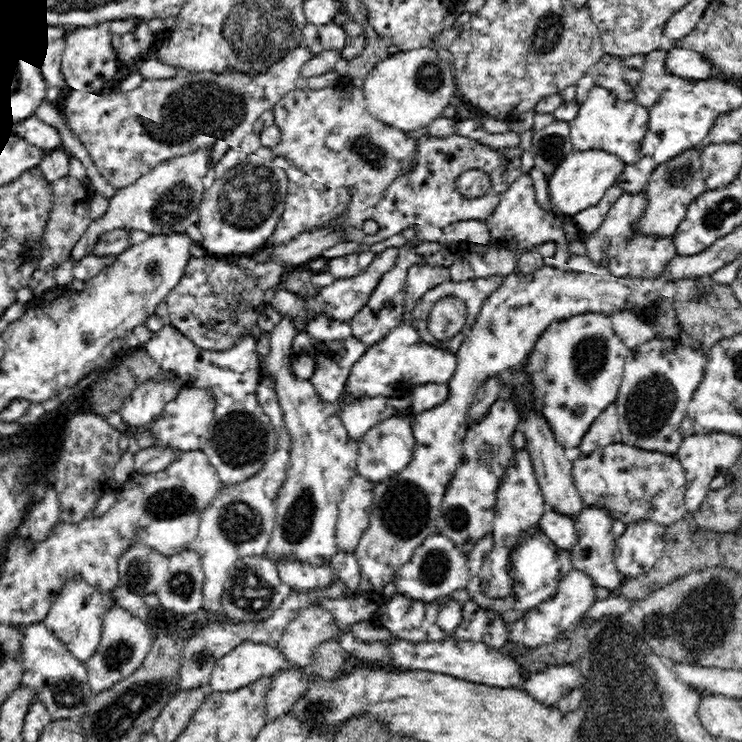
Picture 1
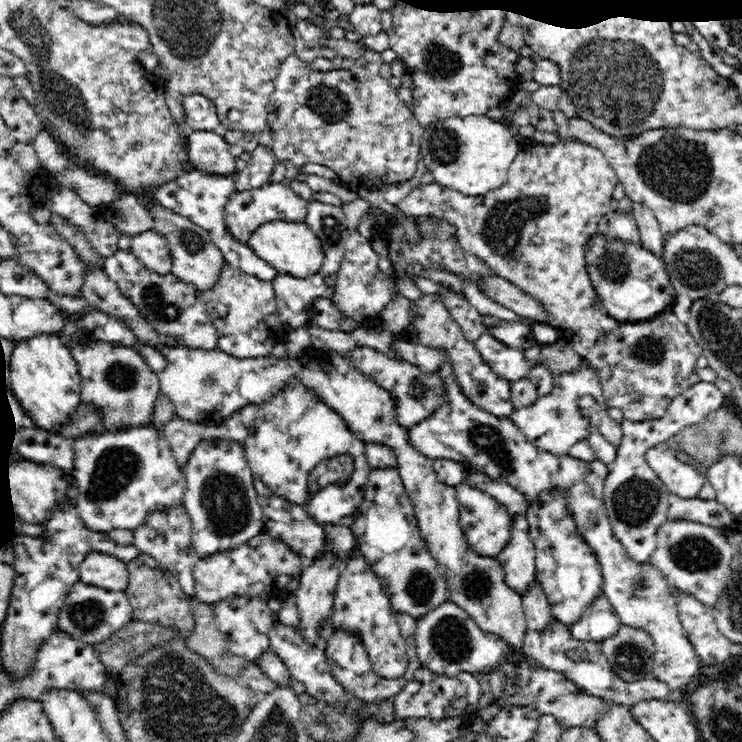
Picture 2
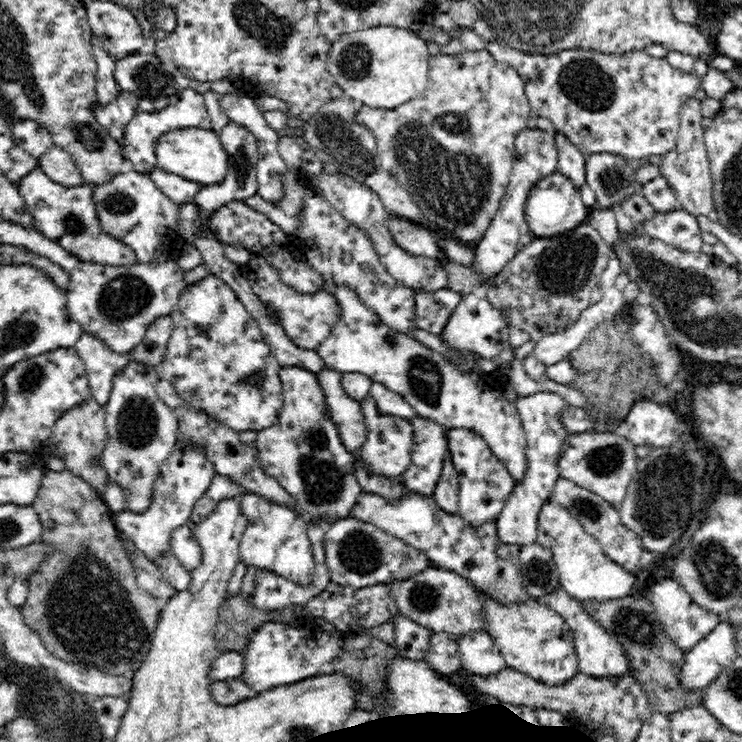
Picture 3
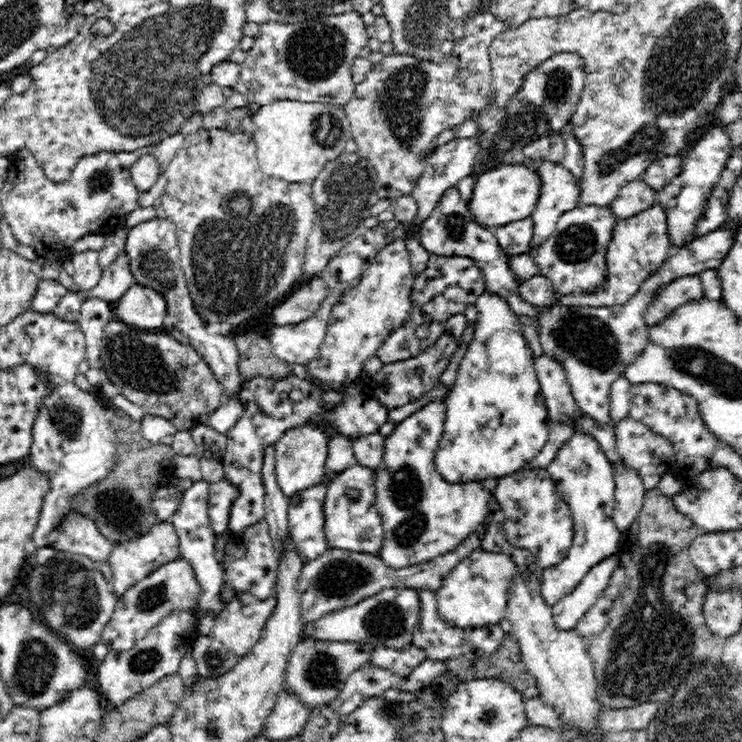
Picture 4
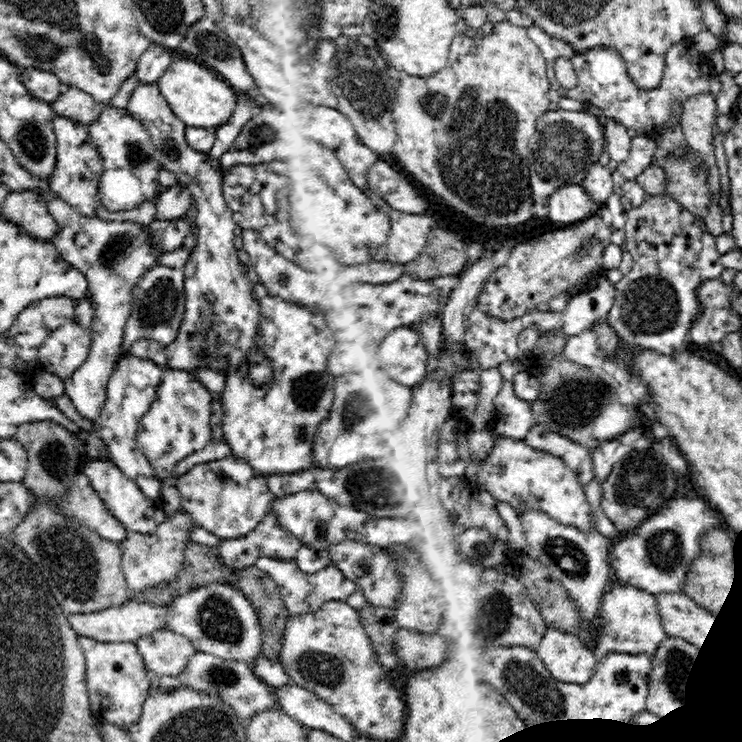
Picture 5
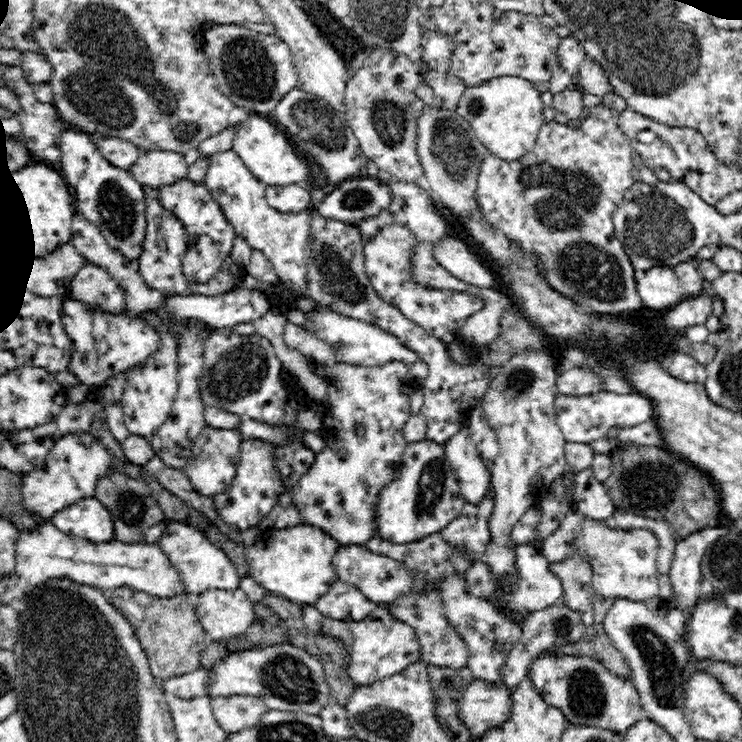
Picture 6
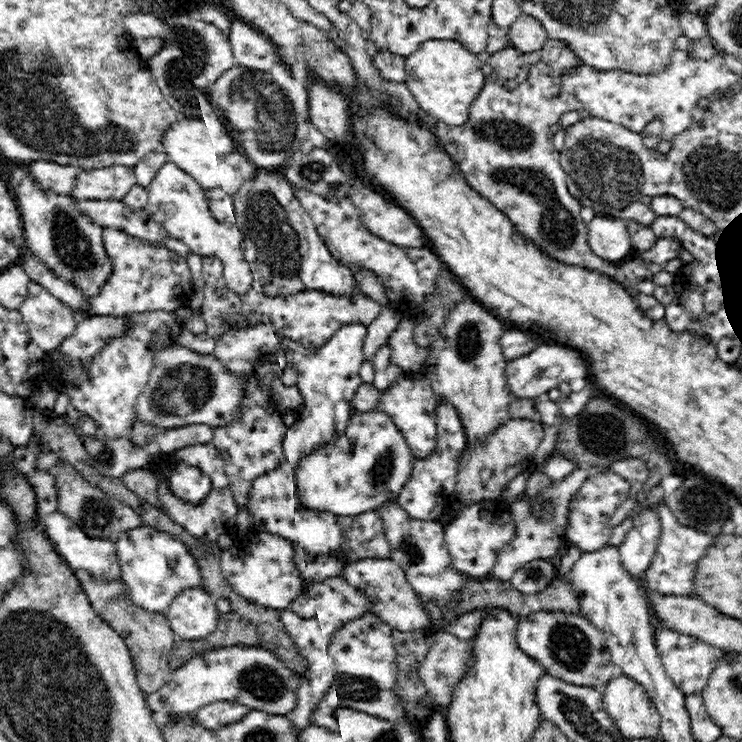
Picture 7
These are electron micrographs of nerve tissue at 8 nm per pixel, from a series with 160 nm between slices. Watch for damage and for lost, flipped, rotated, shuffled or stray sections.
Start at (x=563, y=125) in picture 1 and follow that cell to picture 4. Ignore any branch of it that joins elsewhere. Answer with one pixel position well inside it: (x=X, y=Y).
(x=449, y=230)

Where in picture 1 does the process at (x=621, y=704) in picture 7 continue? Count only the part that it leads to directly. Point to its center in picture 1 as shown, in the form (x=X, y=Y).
(x=242, y=666)

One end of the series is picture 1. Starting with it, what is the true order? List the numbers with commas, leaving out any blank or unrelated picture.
1, 2, 3, 4, 5, 6, 7

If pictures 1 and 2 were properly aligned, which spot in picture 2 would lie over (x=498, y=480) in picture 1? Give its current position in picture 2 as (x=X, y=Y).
(x=377, y=559)

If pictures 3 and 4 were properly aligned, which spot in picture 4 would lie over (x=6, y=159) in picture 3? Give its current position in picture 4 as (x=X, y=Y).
(x=687, y=185)

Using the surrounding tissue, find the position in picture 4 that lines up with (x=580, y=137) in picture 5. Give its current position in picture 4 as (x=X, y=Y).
(x=124, y=245)

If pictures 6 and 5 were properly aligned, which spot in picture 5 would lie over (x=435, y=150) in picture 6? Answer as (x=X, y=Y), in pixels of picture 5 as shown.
(x=351, y=70)

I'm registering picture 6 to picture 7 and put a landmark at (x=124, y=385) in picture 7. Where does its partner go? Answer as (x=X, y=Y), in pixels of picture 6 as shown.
(x=168, y=371)

